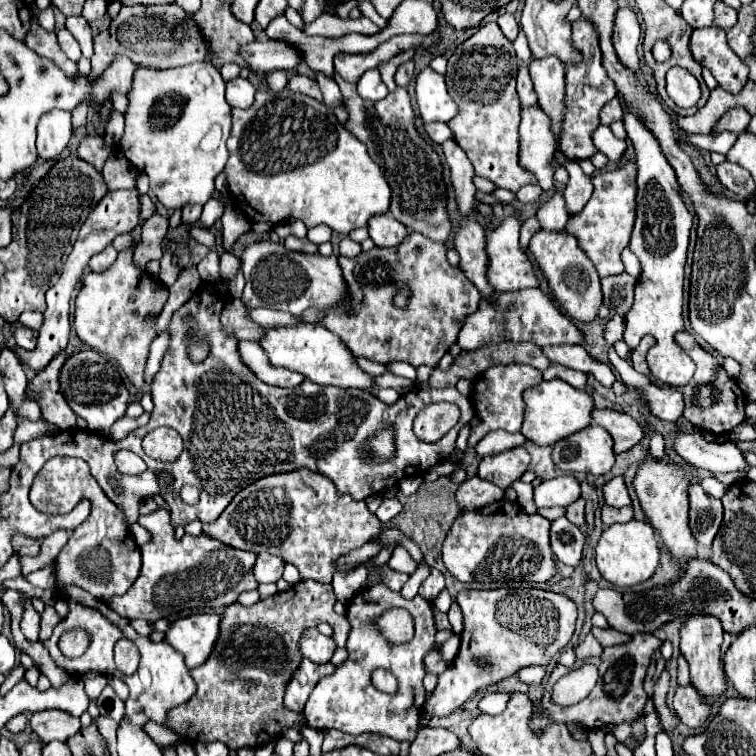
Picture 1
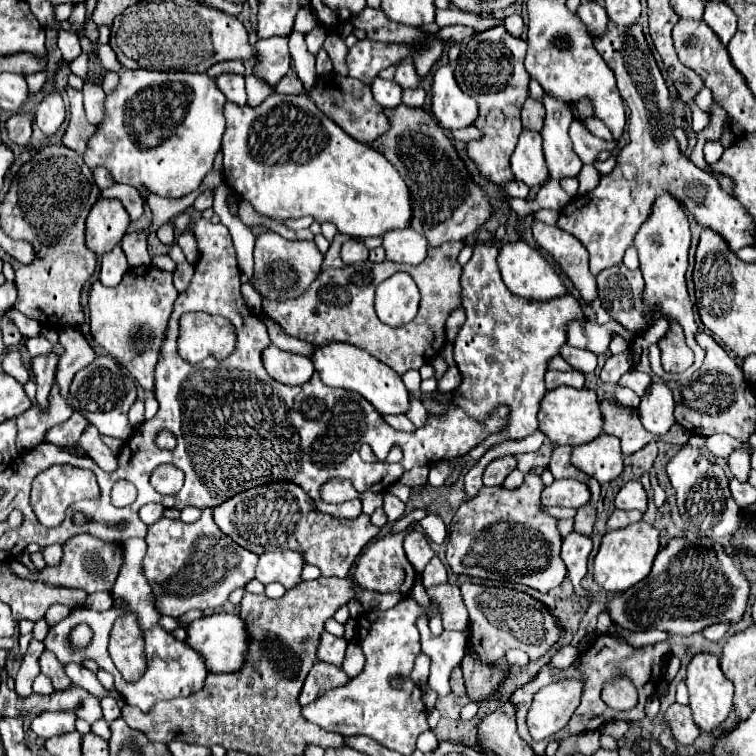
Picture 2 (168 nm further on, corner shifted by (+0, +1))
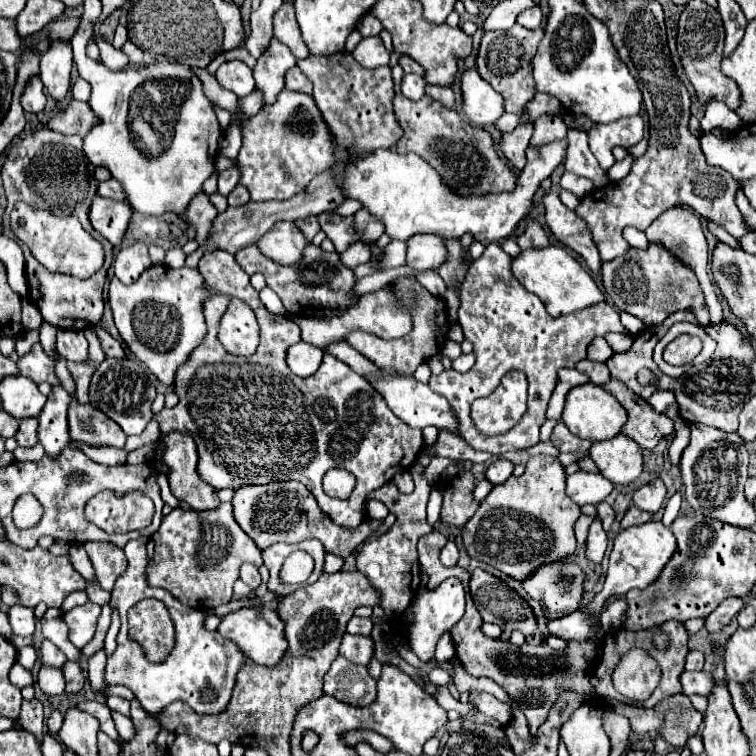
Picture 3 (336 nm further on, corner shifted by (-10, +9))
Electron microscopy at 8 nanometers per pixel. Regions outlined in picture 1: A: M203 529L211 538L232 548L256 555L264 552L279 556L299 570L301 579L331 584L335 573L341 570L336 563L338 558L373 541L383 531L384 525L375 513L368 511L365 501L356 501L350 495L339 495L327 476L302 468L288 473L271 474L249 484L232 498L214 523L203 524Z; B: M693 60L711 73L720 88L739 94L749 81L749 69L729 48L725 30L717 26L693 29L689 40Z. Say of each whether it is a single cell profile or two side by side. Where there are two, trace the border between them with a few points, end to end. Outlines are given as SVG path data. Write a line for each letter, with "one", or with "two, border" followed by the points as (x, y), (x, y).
A: one
B: one

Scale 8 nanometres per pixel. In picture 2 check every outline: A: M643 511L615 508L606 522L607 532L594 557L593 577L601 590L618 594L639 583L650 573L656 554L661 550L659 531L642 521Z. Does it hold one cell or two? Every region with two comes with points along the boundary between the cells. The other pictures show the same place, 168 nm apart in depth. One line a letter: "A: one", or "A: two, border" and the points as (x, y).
A: two, border (641, 520), (631, 522), (626, 526), (607, 530)

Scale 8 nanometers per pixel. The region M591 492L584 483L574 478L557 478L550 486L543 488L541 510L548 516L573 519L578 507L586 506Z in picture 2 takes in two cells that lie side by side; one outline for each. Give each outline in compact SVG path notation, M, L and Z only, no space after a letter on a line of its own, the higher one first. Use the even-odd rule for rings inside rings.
M557 478L550 486L543 488L541 506L560 506L578 509L586 506L591 492L584 483L574 478Z
M543 505L541 507L541 510L548 516L555 517L557 520L560 521L560 519L573 519L576 514L576 509L574 508L565 508L560 506L550 506L550 505Z

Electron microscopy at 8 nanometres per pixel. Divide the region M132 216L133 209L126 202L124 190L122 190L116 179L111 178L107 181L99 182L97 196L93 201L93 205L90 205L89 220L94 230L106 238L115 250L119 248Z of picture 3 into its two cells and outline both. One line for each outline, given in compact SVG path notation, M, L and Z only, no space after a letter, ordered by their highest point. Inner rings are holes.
M114 178L99 182L97 196L126 202L124 190Z
M99 196L95 197L89 209L90 224L115 250L119 248L132 216L133 209L127 202Z

